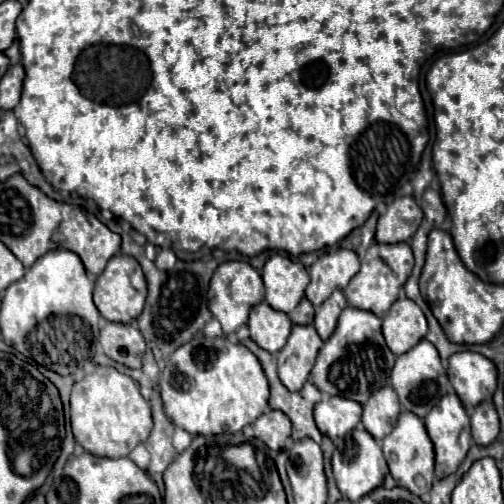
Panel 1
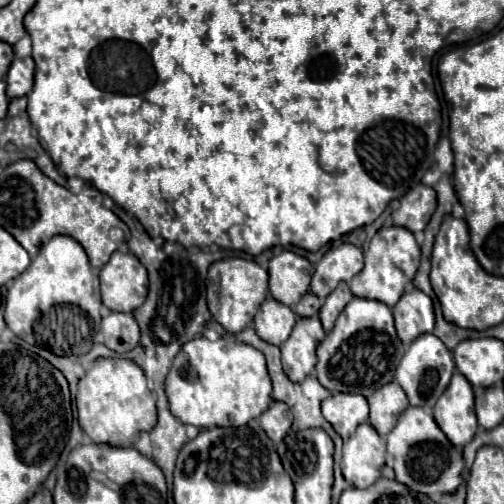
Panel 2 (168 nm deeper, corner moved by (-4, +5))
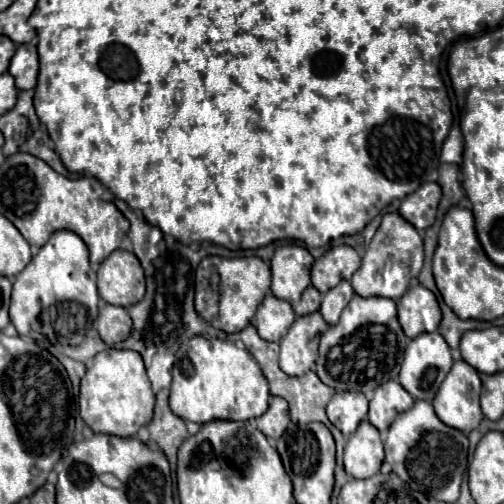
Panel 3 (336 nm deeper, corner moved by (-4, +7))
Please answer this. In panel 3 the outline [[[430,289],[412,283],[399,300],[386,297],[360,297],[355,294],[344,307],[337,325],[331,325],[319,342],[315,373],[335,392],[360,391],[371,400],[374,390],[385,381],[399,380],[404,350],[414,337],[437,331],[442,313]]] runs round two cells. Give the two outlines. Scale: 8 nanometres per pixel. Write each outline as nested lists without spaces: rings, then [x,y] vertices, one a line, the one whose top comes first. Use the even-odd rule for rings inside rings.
[[[414,282],[404,292],[404,296],[396,301],[397,317],[406,337],[412,340],[422,333],[437,331],[438,325],[441,323],[442,313],[436,298],[430,289],[426,289],[424,285]]]
[[[355,294],[337,325],[329,326],[321,336],[314,370],[335,392],[360,391],[371,400],[374,390],[385,381],[399,380],[404,350],[410,341],[400,326],[395,300]]]

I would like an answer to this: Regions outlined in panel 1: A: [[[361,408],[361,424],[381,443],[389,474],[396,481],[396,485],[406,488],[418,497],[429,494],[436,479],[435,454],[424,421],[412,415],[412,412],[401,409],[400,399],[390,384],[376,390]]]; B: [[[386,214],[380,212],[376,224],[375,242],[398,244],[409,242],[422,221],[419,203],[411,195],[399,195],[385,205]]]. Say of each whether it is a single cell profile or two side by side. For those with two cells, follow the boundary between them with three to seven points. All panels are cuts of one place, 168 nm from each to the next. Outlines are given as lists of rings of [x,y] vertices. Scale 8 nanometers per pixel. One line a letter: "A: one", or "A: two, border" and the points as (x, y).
A: two, border (402, 410), (396, 416), (395, 423), (381, 442)
B: one

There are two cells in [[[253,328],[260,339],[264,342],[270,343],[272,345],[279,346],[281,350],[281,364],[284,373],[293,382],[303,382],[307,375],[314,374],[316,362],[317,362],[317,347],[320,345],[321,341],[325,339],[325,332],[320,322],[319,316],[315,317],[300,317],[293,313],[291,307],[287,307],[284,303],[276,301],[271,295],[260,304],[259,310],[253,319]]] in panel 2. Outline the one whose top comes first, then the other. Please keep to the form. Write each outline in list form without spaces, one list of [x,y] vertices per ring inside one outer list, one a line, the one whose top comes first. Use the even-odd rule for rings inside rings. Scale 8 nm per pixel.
[[[269,295],[260,304],[252,326],[264,342],[279,346],[292,333],[296,319],[297,315],[293,313],[291,307],[287,307]]]
[[[297,316],[292,333],[279,345],[283,371],[290,381],[303,382],[307,375],[314,374],[317,347],[325,334],[319,316]]]

